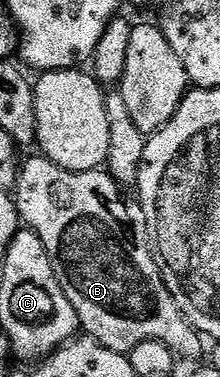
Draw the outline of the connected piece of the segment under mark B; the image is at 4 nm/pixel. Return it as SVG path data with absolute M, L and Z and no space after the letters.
M45 156L37 157L38 158L30 158L27 162L25 159L25 161L21 163L18 171L18 184L16 187L18 217L29 229L35 230L40 236L48 252L48 256L52 260L54 270L58 274L60 284L72 304L72 308L76 308L79 327L81 327L89 337L95 338L104 348L108 348L117 354L129 356L132 352L132 348L136 348L136 344L159 342L160 344L164 344L169 350L174 351L179 359L200 357L202 354L202 342L204 343L203 335L194 329L193 324L186 318L186 313L178 307L176 300L172 296L172 292L168 288L168 284L164 280L162 270L158 266L156 251L152 245L150 226L146 223L141 202L135 200L131 195L130 199L129 196L126 195L129 193L127 193L123 187L119 186L117 180L105 169L99 168L89 170L88 172L72 172L71 170L60 168L55 162L50 161L50 159Z

